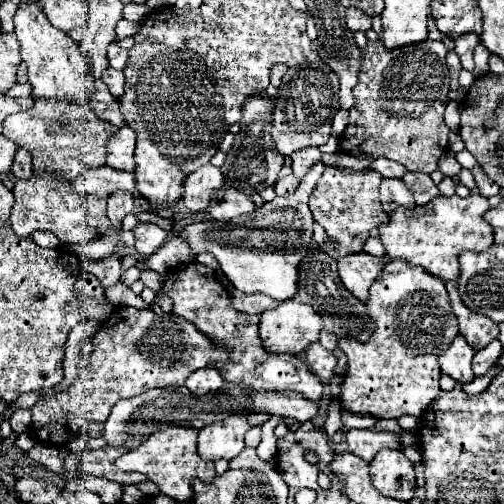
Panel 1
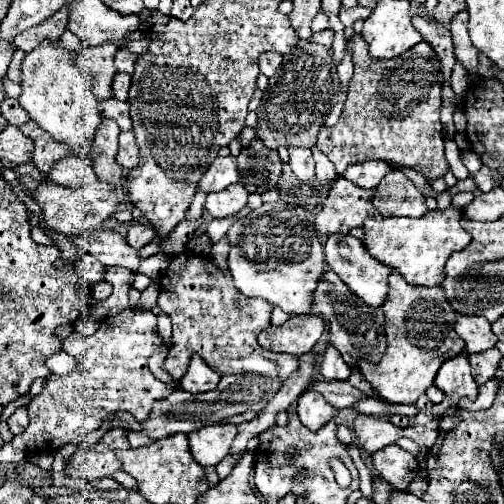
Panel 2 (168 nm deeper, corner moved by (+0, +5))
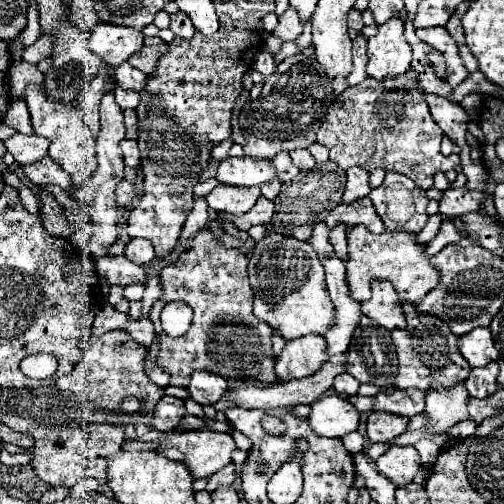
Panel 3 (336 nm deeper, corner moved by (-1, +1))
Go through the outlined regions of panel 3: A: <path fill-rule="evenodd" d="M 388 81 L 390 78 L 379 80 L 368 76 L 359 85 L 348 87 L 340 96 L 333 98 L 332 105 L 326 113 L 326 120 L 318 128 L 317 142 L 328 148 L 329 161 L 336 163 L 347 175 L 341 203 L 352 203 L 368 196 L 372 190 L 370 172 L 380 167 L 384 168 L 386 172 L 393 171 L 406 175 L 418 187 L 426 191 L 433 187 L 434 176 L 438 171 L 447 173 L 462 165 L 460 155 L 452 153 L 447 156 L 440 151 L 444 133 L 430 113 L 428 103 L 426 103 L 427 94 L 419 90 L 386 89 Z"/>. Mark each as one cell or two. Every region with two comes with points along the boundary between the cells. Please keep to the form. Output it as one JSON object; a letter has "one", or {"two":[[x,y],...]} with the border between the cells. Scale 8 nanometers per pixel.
{"A":{"two":[[345,171],[351,166],[357,165],[369,172]]}}

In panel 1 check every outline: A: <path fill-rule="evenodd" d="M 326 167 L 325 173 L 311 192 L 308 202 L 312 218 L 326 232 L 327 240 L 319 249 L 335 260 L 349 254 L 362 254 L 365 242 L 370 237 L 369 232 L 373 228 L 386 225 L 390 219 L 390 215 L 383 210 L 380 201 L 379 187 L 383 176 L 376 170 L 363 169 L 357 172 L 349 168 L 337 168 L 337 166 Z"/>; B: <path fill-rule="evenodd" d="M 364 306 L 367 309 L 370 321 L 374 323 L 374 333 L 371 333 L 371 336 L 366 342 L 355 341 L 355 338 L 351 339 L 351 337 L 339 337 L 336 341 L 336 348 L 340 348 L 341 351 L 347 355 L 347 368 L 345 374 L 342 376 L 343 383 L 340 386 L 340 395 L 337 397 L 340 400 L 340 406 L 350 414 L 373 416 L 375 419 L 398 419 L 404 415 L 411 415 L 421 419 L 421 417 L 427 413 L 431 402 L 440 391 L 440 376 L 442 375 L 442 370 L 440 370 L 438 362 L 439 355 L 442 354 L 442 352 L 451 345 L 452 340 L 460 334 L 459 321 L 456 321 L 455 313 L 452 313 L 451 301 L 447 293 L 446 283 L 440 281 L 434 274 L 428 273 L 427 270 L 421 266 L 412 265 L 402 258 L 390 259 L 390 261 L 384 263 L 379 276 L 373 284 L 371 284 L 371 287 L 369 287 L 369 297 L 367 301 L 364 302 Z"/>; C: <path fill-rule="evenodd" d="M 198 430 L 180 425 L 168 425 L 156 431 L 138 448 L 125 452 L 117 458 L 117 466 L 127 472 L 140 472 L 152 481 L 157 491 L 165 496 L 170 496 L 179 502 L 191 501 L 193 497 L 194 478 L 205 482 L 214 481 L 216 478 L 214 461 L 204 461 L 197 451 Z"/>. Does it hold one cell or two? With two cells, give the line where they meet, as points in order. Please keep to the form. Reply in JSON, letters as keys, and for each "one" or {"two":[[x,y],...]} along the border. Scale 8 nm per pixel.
{"A":"one","B":"one","C":"one"}

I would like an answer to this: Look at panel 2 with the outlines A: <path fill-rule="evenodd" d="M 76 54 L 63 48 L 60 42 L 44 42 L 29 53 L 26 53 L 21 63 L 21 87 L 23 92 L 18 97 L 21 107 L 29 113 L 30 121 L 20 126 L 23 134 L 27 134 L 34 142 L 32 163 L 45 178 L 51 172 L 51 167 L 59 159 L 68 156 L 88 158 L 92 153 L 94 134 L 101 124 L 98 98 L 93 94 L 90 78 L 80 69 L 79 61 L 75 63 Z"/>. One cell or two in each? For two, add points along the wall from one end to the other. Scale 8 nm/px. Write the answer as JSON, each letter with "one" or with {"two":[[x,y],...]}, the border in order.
{"A":{"two":[[30,120],[34,120],[55,140],[63,142],[73,154]]}}

